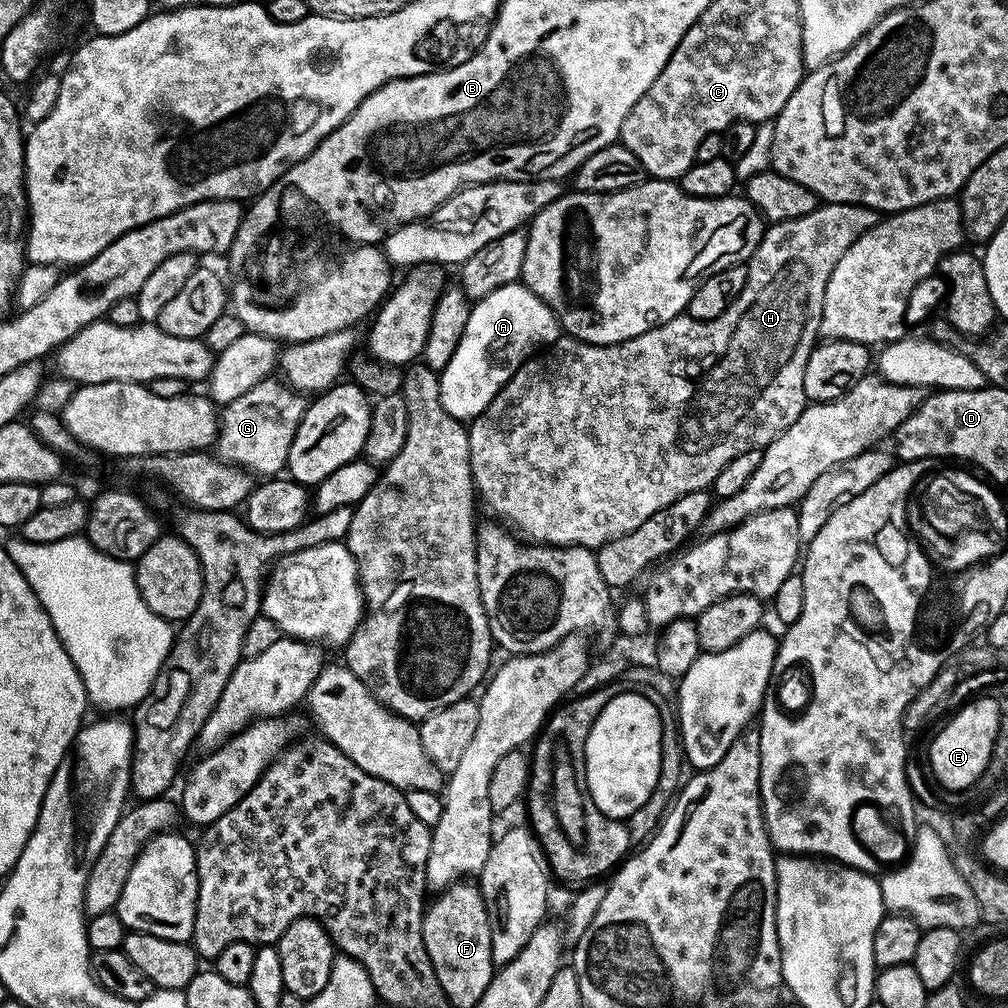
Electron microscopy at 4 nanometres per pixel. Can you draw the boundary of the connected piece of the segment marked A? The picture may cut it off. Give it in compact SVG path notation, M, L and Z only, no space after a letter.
M522 282L502 286L494 294L475 301L454 358L438 374L440 401L446 414L461 422L481 416L525 360L537 350L555 344L561 336L562 329L554 313Z

